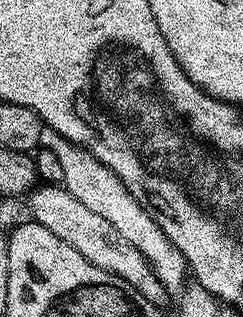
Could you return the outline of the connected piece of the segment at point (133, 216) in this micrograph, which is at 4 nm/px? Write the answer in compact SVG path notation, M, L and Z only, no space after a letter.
M43 127L41 147L50 148L52 154L56 154L56 159L60 161L60 166L64 169L62 184L72 194L72 198L84 202L88 210L93 210L94 213L100 214L100 218L112 222L112 226L116 226L119 234L127 242L132 242L132 246L136 246L140 254L144 254L144 258L152 266L156 278L160 278L167 293L174 294L180 291L185 286L186 280L188 281L184 254L180 254L180 250L172 246L168 234L164 234L164 230L160 230L160 226L152 222L148 210L144 210L144 206L140 206L140 202L132 198L128 186L124 186L124 182L120 182L120 178L116 178L116 174L112 174L112 170L108 170L108 166L104 166L100 158L93 156L87 148L68 142L68 138L64 138L56 130Z

